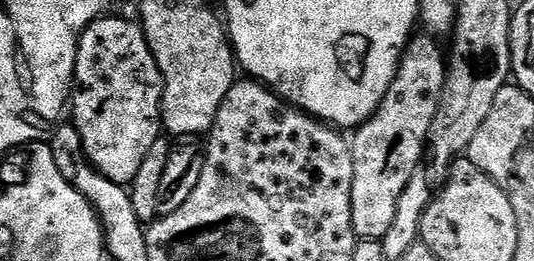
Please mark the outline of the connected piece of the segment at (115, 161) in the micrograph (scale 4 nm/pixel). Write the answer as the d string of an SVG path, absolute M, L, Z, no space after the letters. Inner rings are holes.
M104 16L79 37L69 114L81 132L87 158L109 180L127 186L137 176L149 148L161 137L163 77L143 35L142 25Z

